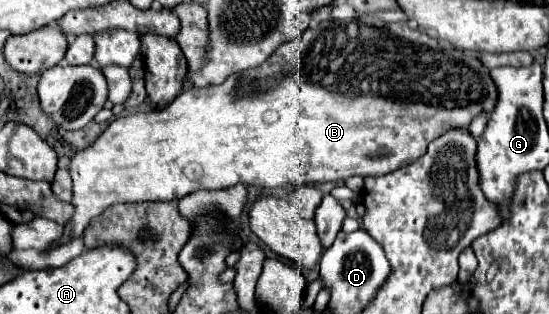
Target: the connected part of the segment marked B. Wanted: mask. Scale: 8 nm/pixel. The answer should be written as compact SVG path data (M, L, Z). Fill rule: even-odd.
M361 16L355 20L339 22L339 20L325 20L319 24L311 24L299 38L283 42L261 66L247 68L243 72L231 74L223 84L219 86L203 86L203 88L189 88L181 92L167 108L151 110L147 114L133 114L133 116L119 116L109 124L109 128L97 138L93 146L89 146L83 152L77 152L71 160L71 178L73 178L73 206L75 214L65 224L65 238L79 238L83 236L83 230L87 224L101 216L105 208L119 204L119 202L143 202L143 200L179 200L195 190L201 188L229 188L235 184L247 184L247 186L261 186L261 188L279 188L279 186L305 186L315 182L333 182L333 180L345 180L349 176L383 176L399 166L407 166L421 158L427 152L427 144L439 138L441 134L449 130L461 130L469 128L471 120L481 114L491 114L491 110L497 104L497 86L493 78L489 76L489 70L473 56L463 58L459 50L445 50L439 46L437 40L427 36L425 32L409 28L407 22L395 22L387 24L383 20L375 20L371 16Z

